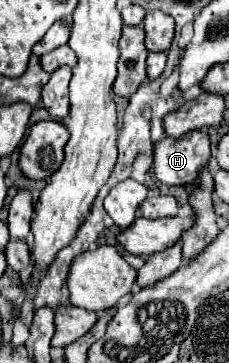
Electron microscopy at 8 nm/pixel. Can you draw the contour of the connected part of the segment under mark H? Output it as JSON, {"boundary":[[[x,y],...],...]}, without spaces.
{"boundary":[[[191,130],[181,138],[169,138],[155,142],[155,176],[169,184],[193,184],[197,180],[197,172],[209,162],[209,138],[203,130]]]}

